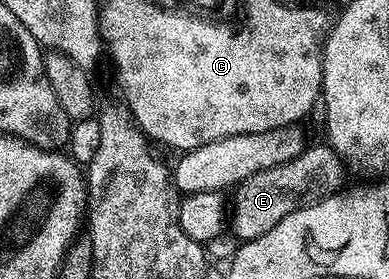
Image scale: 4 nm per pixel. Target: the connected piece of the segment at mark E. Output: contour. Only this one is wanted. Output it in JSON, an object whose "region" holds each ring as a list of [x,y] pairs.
{"region":[[[305,146],[304,152],[294,161],[286,161],[282,165],[274,165],[274,169],[262,169],[262,173],[254,173],[254,177],[246,177],[246,181],[234,188],[230,195],[230,231],[237,235],[237,240],[247,241],[268,235],[282,217],[294,213],[303,207],[322,201],[327,195],[334,195],[345,186],[345,165],[331,146]]]}

